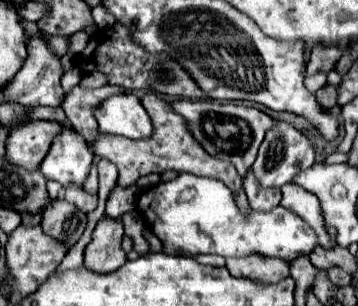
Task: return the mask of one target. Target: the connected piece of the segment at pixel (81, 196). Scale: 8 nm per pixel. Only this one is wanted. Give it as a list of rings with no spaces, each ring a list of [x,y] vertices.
[[[68,186],[68,188],[64,188],[64,200],[72,202],[76,208],[84,210],[86,214],[92,212],[92,210],[96,210],[96,196],[88,194],[80,186]]]

